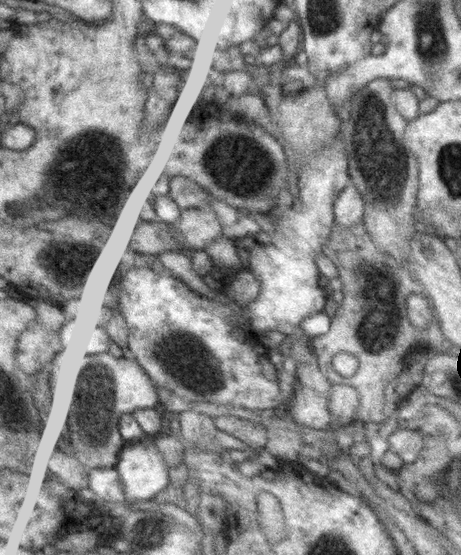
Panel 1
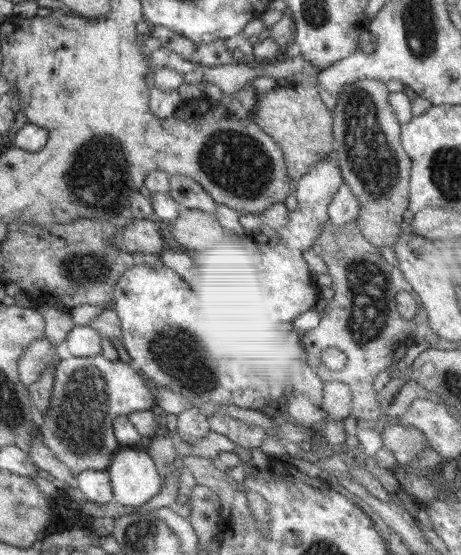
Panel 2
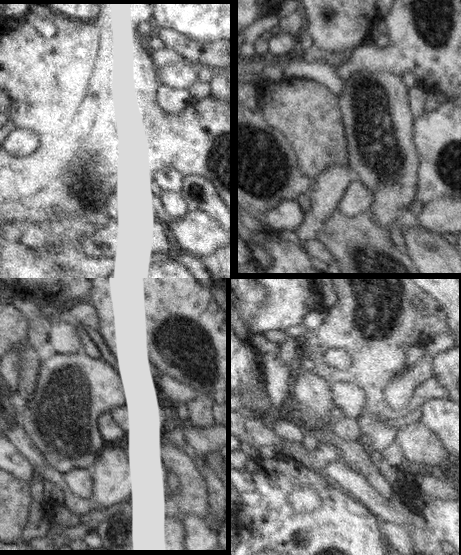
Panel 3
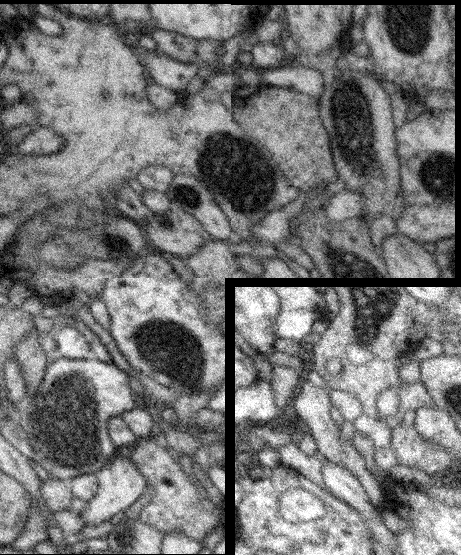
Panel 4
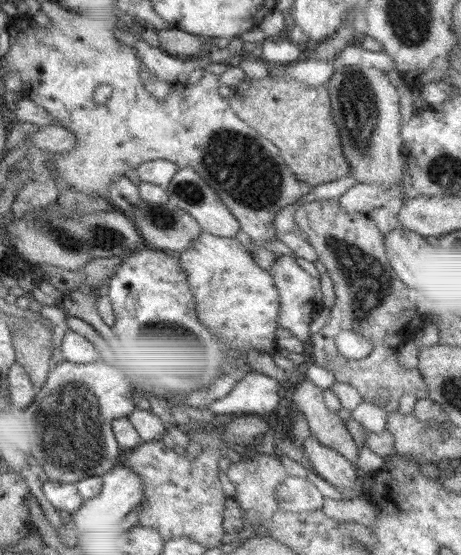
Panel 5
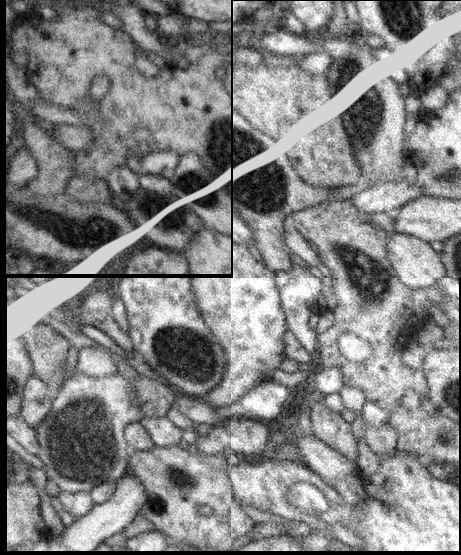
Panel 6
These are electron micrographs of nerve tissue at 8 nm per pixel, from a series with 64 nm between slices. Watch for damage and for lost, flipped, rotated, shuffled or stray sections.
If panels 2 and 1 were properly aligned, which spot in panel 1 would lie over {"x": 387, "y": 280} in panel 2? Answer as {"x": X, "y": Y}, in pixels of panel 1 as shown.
{"x": 397, "y": 282}

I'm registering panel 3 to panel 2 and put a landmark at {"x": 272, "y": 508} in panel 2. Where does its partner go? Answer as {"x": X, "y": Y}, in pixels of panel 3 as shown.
{"x": 281, "y": 508}

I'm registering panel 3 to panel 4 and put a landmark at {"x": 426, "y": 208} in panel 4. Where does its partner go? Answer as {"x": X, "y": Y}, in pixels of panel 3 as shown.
{"x": 443, "y": 198}

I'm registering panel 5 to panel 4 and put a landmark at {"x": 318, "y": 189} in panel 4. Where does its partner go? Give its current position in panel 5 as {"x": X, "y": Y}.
{"x": 325, "y": 184}

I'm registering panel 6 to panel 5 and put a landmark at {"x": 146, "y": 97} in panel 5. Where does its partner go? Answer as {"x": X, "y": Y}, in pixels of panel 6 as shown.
{"x": 145, "y": 83}

